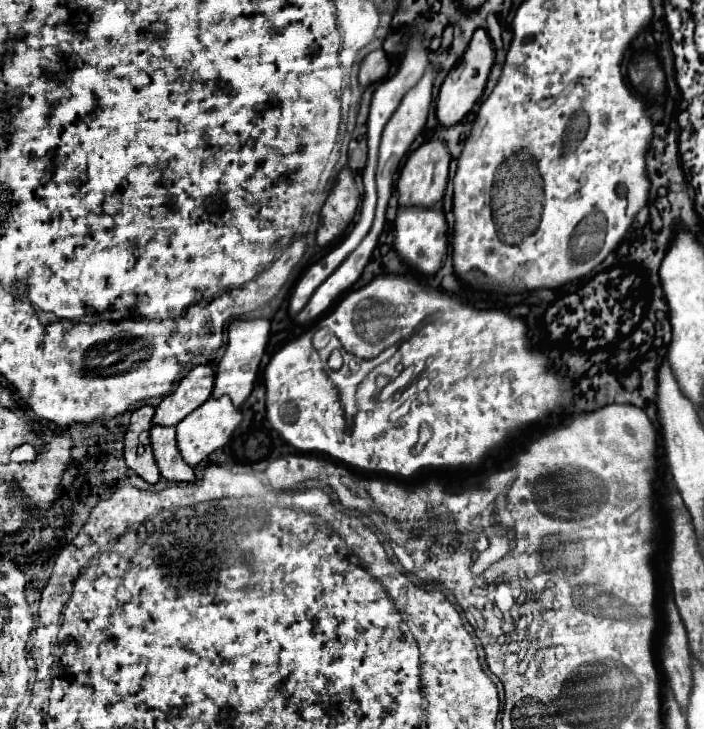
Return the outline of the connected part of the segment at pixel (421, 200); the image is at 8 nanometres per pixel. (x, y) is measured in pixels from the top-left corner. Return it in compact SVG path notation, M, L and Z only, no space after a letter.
M429 139L421 143L405 161L399 179L397 179L397 193L399 193L399 203L417 203L417 205L435 205L437 201L443 199L445 187L447 187L447 175L449 175L449 149L447 143L441 139Z

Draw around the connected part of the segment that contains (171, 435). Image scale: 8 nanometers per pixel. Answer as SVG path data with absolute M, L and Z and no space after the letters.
M151 427L151 445L161 471L161 477L169 481L195 481L195 471L185 459L175 441L175 427Z

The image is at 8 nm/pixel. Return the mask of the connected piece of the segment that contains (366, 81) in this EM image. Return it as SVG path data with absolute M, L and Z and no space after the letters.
M383 49L371 51L359 65L359 83L363 87L377 83L387 75L387 71L389 71L389 61L387 61L385 51Z

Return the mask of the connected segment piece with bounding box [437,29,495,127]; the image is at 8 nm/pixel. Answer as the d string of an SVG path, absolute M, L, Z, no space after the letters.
M477 29L473 33L473 39L461 59L463 67L461 67L461 73L457 75L457 67L449 71L449 75L445 77L443 85L441 85L441 91L439 91L439 99L437 99L437 119L441 125L449 127L449 125L455 125L459 123L469 111L471 107L479 101L479 97L483 95L483 89L485 89L485 83L487 83L487 77L489 77L489 71L493 67L493 61L495 61L495 49L493 49L493 43L487 35L485 29Z

